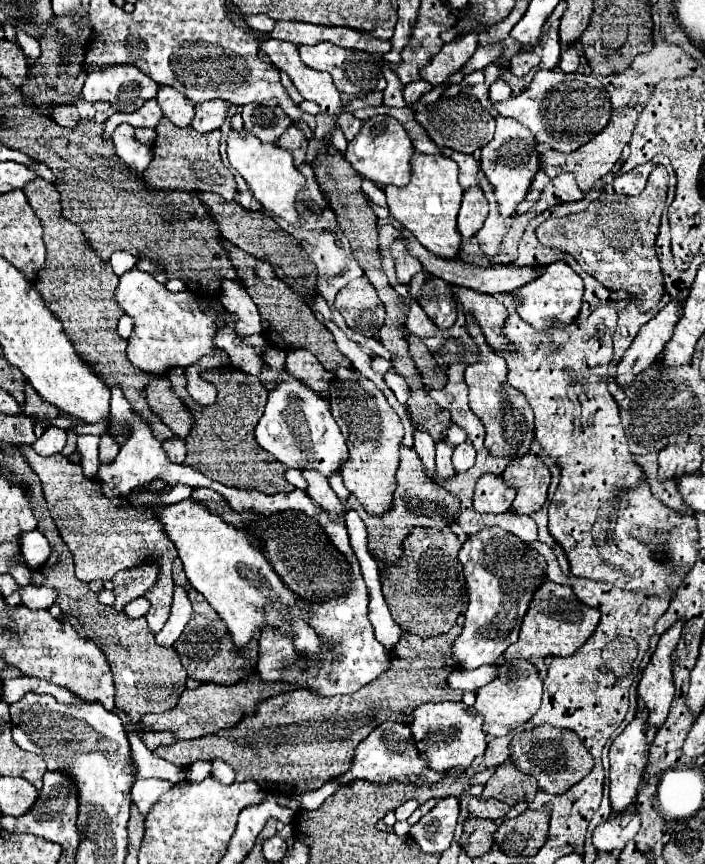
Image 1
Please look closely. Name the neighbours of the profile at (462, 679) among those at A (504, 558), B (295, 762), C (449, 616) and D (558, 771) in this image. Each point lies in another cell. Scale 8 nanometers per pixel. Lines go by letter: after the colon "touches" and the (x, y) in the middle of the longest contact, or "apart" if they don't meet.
A: touches (476, 666)
B: touches (449, 685)
C: apart
D: apart

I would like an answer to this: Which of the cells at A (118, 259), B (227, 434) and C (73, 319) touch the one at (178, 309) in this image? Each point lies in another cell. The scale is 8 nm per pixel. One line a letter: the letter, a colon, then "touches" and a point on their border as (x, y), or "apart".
A: touches (127, 271)
B: touches (173, 368)
C: touches (134, 365)

